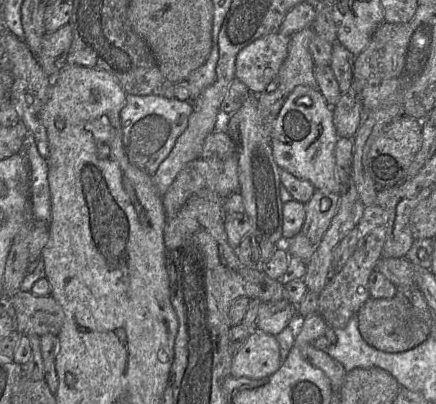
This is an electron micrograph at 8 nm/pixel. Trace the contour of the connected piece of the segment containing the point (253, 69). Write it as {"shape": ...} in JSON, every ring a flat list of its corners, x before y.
{"shape":[[277,32,243,48,236,58,236,78,255,95,265,92,288,55,289,41,290,37]]}

